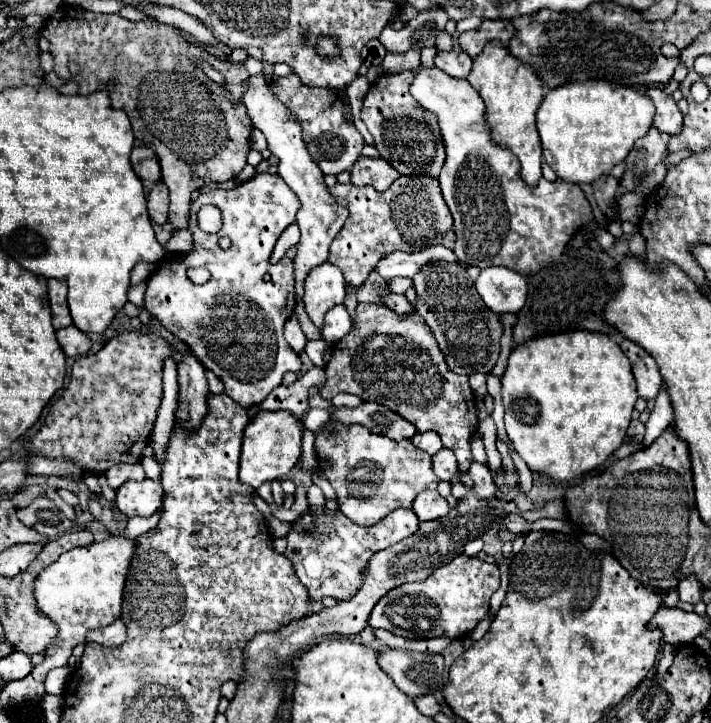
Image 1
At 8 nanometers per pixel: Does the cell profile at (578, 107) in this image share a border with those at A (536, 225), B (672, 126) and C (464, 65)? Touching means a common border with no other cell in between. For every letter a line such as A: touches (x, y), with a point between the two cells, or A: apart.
A: touches (568, 181)
B: touches (654, 107)
C: apart

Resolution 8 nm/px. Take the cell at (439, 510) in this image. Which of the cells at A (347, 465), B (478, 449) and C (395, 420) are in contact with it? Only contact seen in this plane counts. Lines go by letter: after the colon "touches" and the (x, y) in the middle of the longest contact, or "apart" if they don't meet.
A: touches (420, 492)
B: apart
C: apart

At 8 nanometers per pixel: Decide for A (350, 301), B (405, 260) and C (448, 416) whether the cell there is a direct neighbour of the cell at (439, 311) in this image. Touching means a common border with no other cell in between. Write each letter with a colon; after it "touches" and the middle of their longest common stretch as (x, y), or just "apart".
A: apart
B: touches (431, 262)
C: touches (439, 346)

